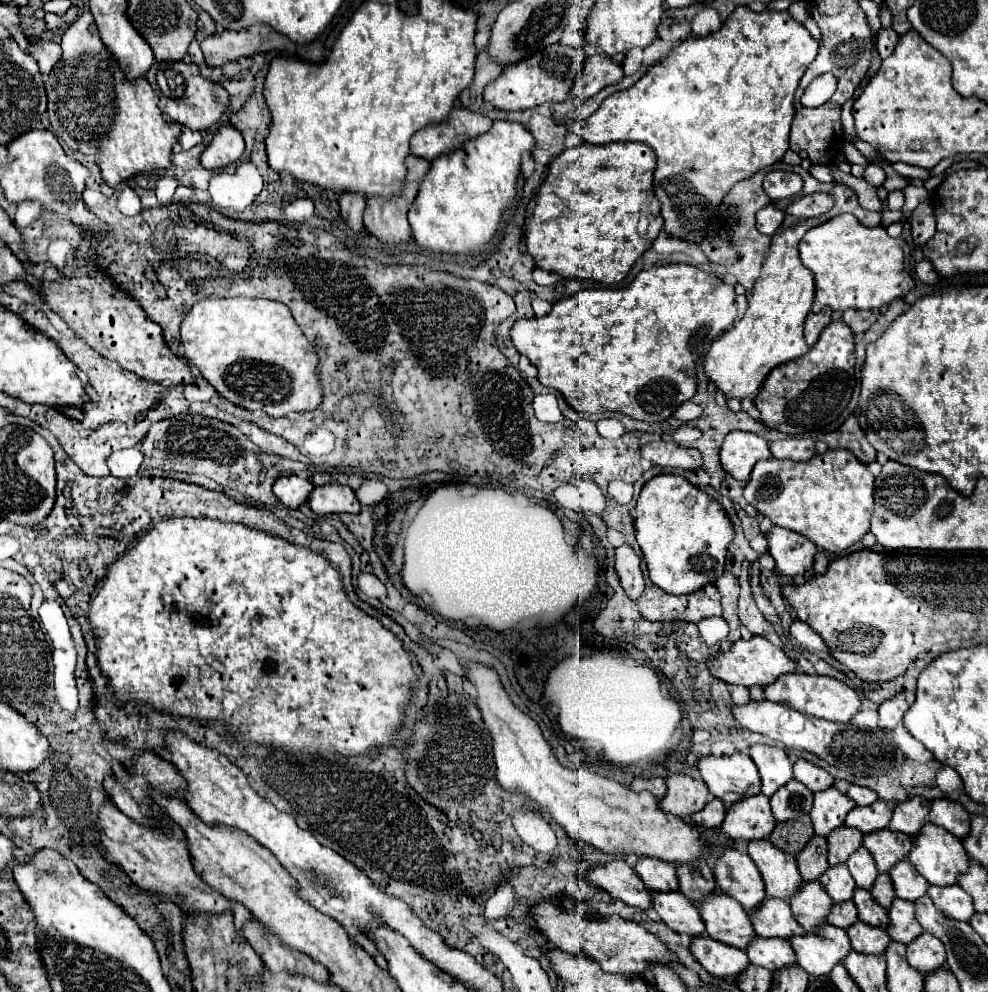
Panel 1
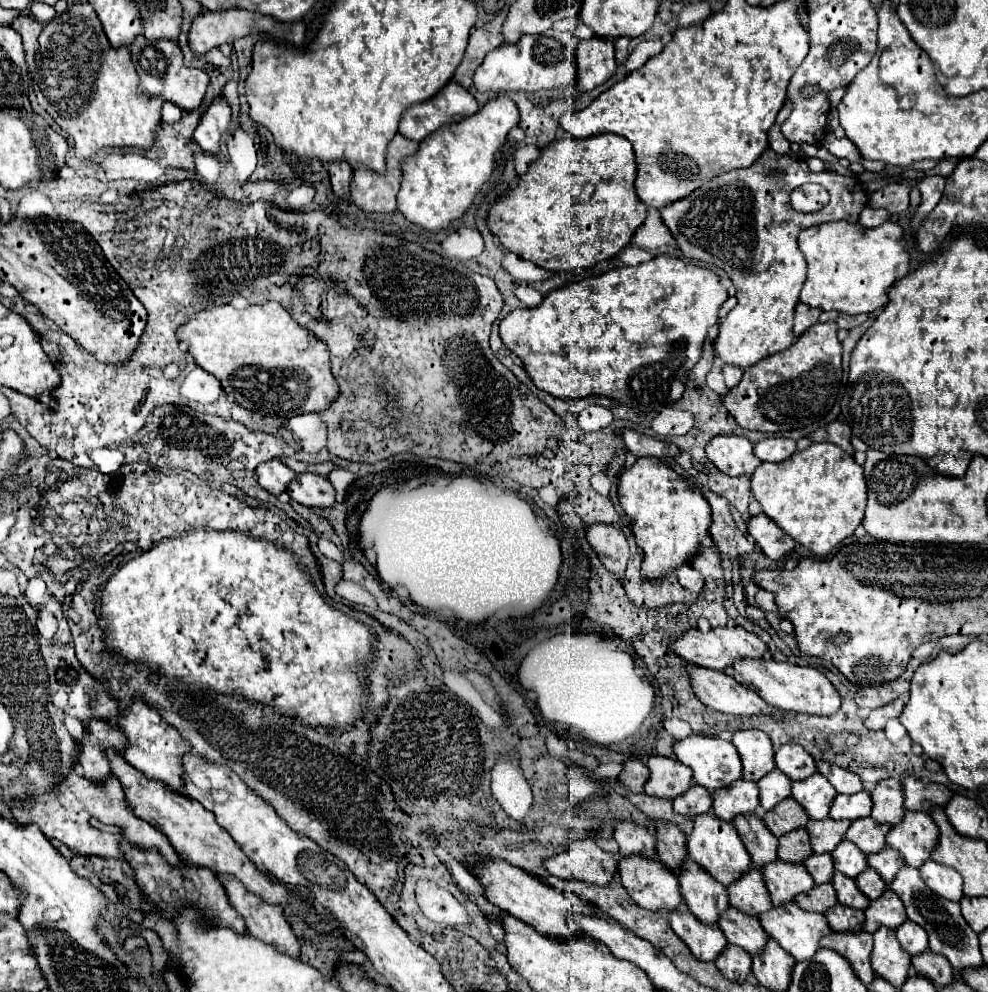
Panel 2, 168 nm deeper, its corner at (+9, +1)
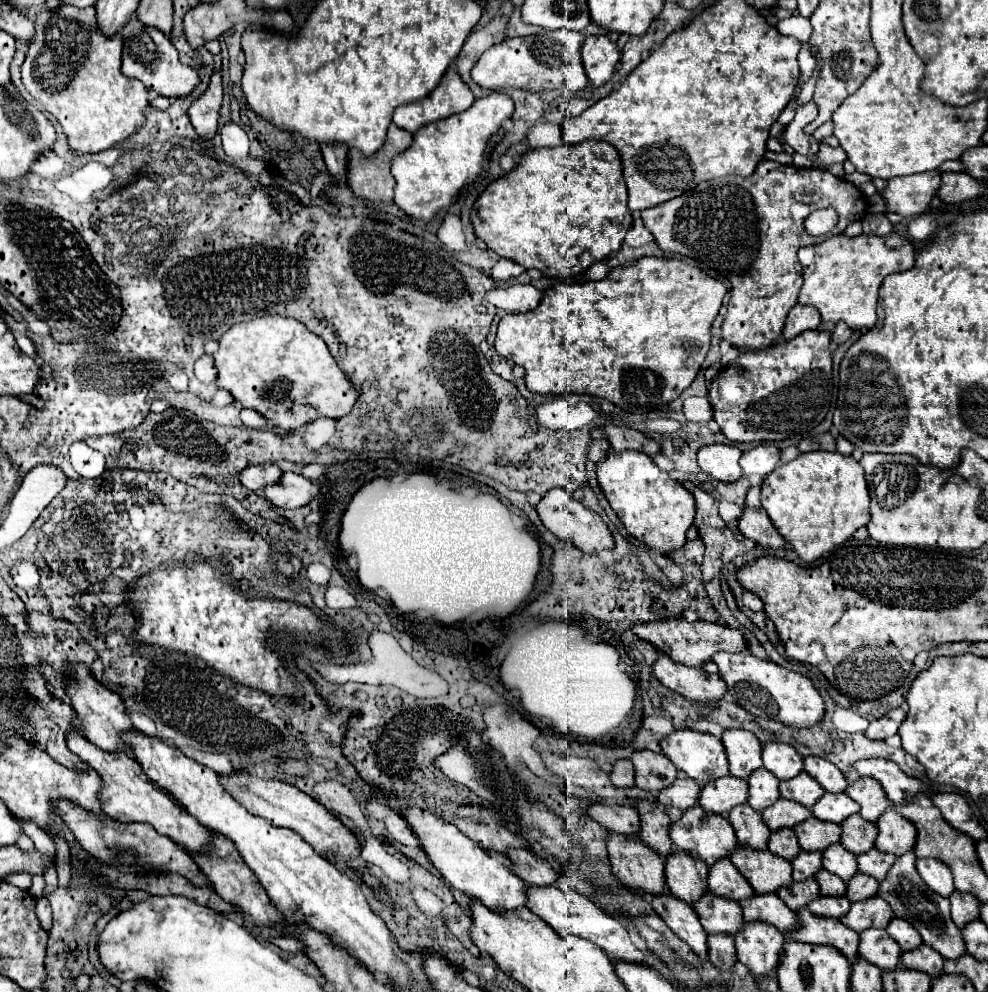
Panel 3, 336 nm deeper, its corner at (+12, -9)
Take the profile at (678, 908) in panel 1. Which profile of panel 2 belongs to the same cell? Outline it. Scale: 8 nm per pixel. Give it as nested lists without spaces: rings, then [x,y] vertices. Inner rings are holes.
[[[627,856],[617,864],[621,884],[629,896],[647,910],[675,910],[681,906],[677,876],[655,858]]]

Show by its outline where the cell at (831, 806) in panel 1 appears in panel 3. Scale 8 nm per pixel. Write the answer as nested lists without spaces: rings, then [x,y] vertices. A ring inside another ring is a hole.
[[[800,772],[800,776],[780,782],[780,794],[786,800],[794,800],[806,808],[812,808],[824,796],[824,788],[820,788],[820,784],[812,780],[812,776]]]

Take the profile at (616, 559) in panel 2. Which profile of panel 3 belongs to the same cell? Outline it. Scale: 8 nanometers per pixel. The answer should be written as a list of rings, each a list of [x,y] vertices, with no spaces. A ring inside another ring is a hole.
[[[552,488],[552,490],[548,490],[548,494],[538,502],[536,510],[538,510],[538,516],[540,516],[542,524],[552,534],[556,534],[562,540],[564,540],[564,522],[566,522],[568,528],[570,528],[570,540],[582,552],[586,552],[586,554],[598,554],[602,550],[614,550],[614,536],[612,536],[610,528],[602,522],[602,518],[596,512],[584,508],[580,502],[576,502],[564,488]]]

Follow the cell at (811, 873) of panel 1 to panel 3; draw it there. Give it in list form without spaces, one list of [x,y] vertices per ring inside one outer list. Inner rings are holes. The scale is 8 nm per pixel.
[[[780,828],[776,832],[770,834],[770,840],[768,840],[768,850],[784,860],[794,860],[800,852],[800,846],[798,846],[798,840],[796,840],[796,834],[794,830],[790,828]]]

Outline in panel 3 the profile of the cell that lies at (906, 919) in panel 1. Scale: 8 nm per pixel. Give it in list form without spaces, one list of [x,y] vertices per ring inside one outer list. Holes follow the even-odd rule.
[[[874,896],[868,902],[854,902],[850,906],[850,912],[842,918],[842,922],[848,928],[854,928],[856,932],[864,932],[868,928],[884,930],[892,918],[894,918],[892,908],[880,896]]]

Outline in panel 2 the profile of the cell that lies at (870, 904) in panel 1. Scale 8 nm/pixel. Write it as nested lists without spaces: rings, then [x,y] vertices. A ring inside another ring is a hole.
[[[835,872],[831,884],[833,884],[833,888],[835,888],[835,894],[837,894],[839,904],[853,906],[853,908],[859,908],[859,910],[865,910],[865,908],[867,908],[869,898],[861,894],[861,890],[857,888],[857,884],[855,884],[853,878],[847,878],[845,874]]]

